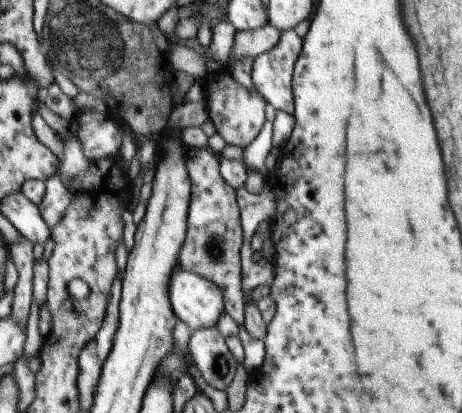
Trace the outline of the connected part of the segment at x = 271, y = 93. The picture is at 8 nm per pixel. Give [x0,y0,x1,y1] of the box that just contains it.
[251,30,303,116]

